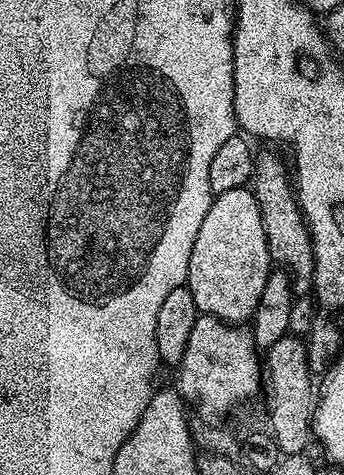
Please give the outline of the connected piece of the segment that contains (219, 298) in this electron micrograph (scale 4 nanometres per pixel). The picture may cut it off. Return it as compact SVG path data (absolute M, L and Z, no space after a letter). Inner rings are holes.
M251 188L235 189L213 196L210 211L202 219L202 228L198 230L198 239L194 239L194 251L190 251L190 267L186 287L194 295L197 314L216 317L229 323L251 322L256 308L262 299L262 291L274 262L268 253L266 231L262 227L262 211L258 199Z

